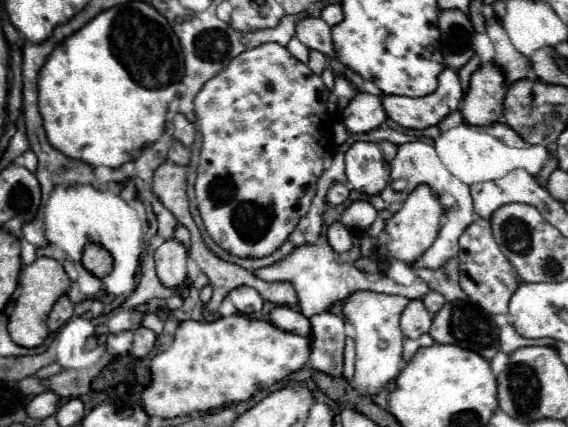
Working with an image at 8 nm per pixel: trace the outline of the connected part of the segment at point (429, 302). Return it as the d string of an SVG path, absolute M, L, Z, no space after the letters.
M429 290L429 292L423 296L423 304L425 304L425 308L427 308L431 314L435 314L435 312L439 312L439 308L445 304L445 298L443 298L439 292Z

